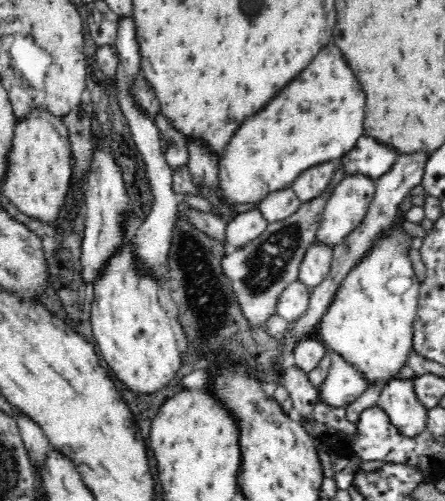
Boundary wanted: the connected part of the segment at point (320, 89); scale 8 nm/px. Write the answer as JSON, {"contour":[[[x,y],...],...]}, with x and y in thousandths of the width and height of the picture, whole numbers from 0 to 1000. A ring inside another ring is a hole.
{"contour":[[[755,92],[728,96],[701,120],[701,128],[692,128],[692,136],[679,140],[670,156],[625,188],[625,196],[616,196],[584,228],[575,224],[535,253],[503,307],[492,313],[490,375],[499,377],[501,395],[530,409],[580,407],[607,383],[652,373],[690,335],[762,319],[800,291],[802,279],[818,267],[818,204],[822,192],[809,164],[773,124],[764,100]]]}

